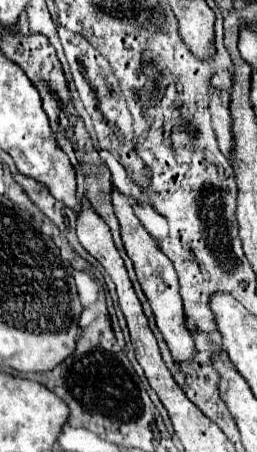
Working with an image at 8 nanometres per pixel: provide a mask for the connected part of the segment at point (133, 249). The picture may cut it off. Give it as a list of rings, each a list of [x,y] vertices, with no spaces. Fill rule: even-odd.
[[[115,187],[111,191],[111,199],[113,199],[115,215],[117,215],[119,225],[121,225],[121,237],[125,243],[125,251],[135,265],[137,279],[143,287],[143,293],[147,295],[147,299],[151,303],[151,309],[153,309],[155,319],[157,319],[157,327],[163,333],[175,361],[191,361],[191,357],[195,355],[195,345],[193,345],[191,331],[185,327],[185,313],[183,313],[183,303],[181,303],[179,283],[177,283],[177,273],[173,269],[173,263],[167,259],[165,253],[161,253],[157,241],[147,233],[143,223],[137,219],[129,199]]]

